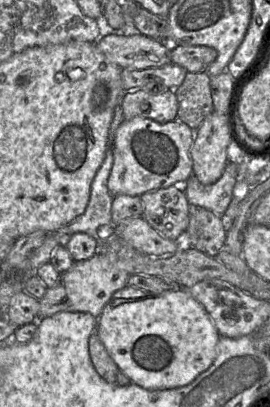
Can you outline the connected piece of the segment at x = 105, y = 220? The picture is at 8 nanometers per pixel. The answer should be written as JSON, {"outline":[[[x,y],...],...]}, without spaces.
{"outline":[[[107,142],[105,158],[91,183],[89,201],[85,211],[54,234],[58,234],[62,239],[65,239],[75,233],[86,233],[101,240],[104,233],[111,231],[111,205],[113,196],[108,190],[107,182],[112,164],[112,147],[108,147]]]}

